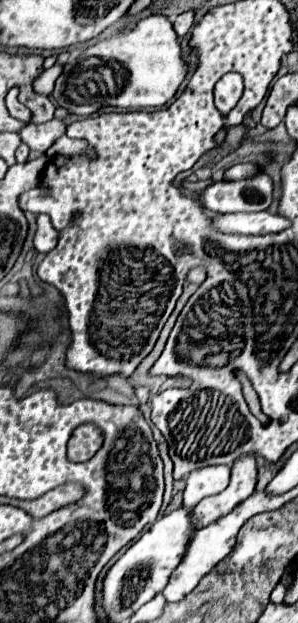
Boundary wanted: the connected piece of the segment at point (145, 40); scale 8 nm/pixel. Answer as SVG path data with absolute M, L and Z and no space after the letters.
M148 16L134 30L120 32L108 40L88 46L76 60L64 64L52 98L76 116L90 116L100 108L116 106L128 110L164 106L178 90L188 66L182 62L180 44L166 16Z

